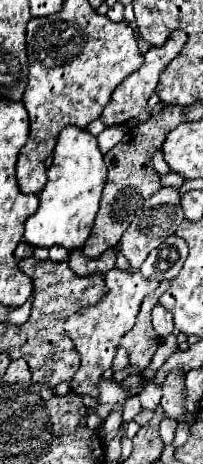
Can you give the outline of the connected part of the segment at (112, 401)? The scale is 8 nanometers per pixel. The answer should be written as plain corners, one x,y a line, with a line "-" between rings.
101,380
101,382
99,382
99,398
97,398
99,404
97,404
97,408
95,408
95,414
97,414
99,418
105,418
117,402
123,402
127,396
135,396
135,394
141,390
141,386
143,386
143,382
141,382
135,390
131,390
131,394
127,394
125,390
121,390
119,382

